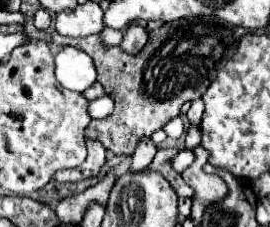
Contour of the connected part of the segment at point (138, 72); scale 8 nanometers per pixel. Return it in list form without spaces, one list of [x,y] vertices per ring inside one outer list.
[[[196,17],[196,25],[188,19],[166,23],[150,31],[150,39],[138,55],[126,55],[120,47],[106,47],[98,35],[74,39],[54,31],[52,43],[78,47],[94,59],[98,81],[116,105],[110,117],[92,121],[86,127],[86,137],[100,141],[116,155],[132,155],[144,137],[150,137],[164,123],[180,115],[180,107],[186,101],[200,99],[216,79],[220,63],[230,61],[236,51],[236,47],[222,45],[222,21],[218,17]]]

